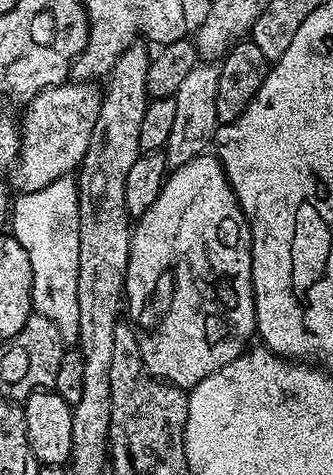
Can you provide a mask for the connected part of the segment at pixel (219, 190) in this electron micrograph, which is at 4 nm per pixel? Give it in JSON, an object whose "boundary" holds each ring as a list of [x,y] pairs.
{"boundary":[[[202,154],[195,157],[191,162],[174,169],[166,179],[165,185],[161,187],[159,198],[151,202],[151,206],[132,225],[129,237],[129,261],[127,262],[127,274],[125,275],[124,299],[127,301],[127,316],[131,321],[136,333],[137,341],[141,347],[141,357],[145,367],[149,369],[149,375],[173,384],[177,388],[192,390],[203,378],[215,374],[227,362],[239,358],[241,353],[250,347],[254,339],[257,326],[257,315],[255,314],[255,298],[253,297],[252,278],[253,258],[253,235],[249,233],[249,219],[243,214],[243,210],[237,201],[237,195],[225,176],[225,171],[220,160],[213,154]]]}

